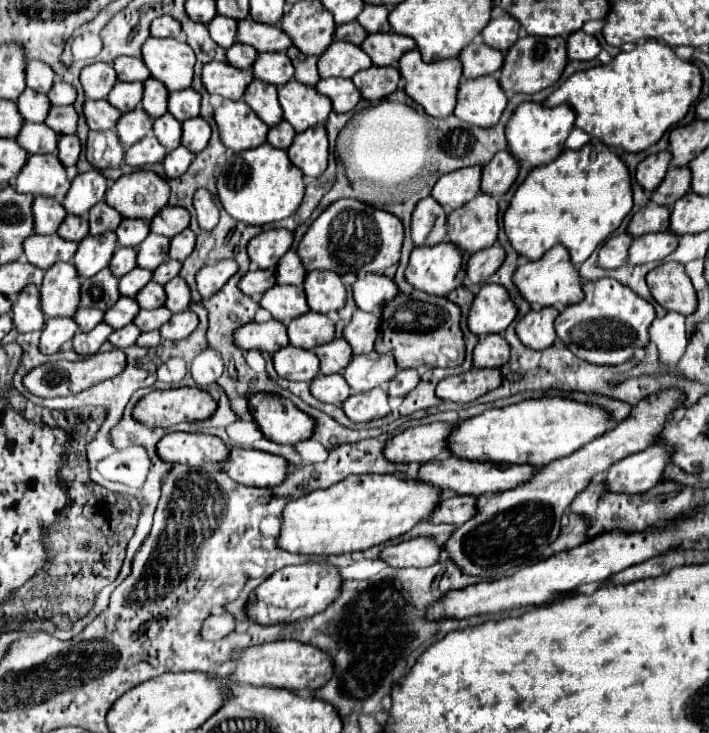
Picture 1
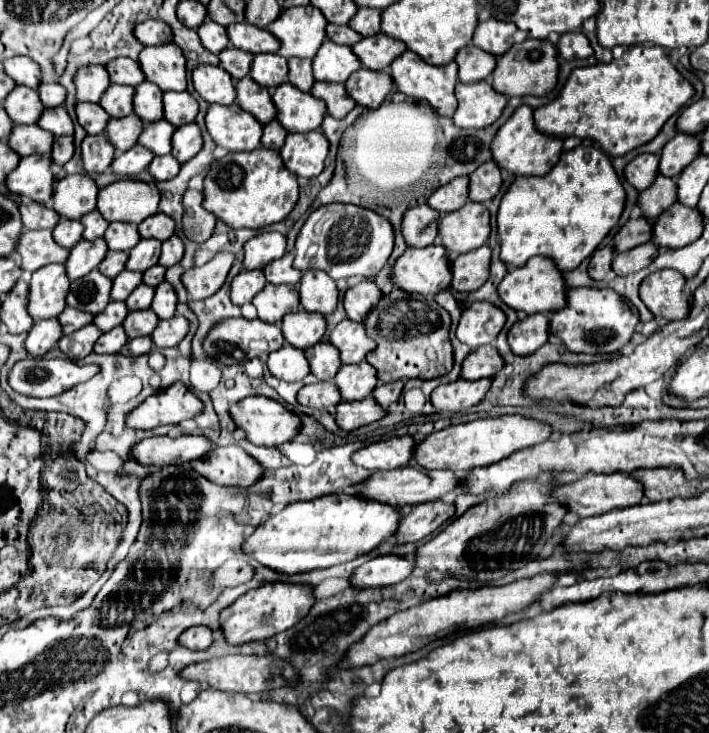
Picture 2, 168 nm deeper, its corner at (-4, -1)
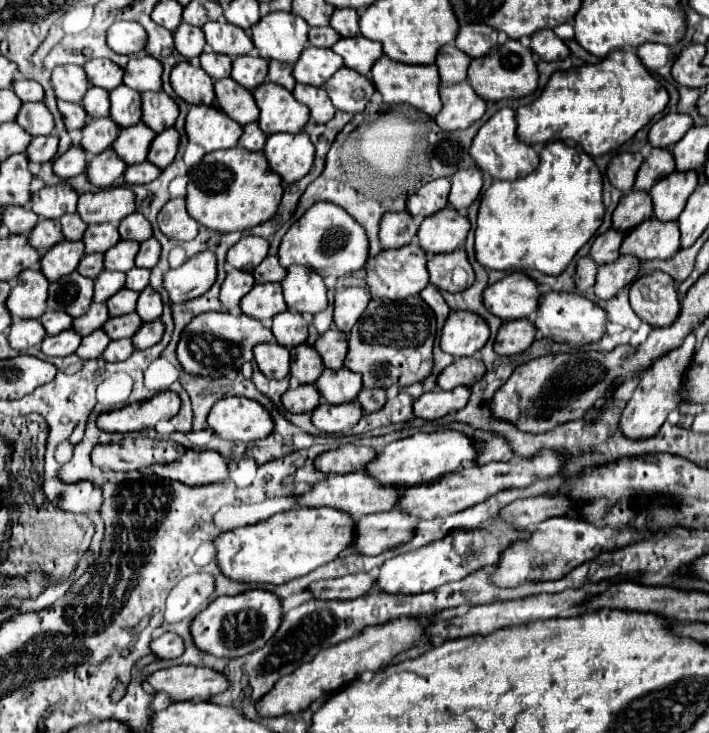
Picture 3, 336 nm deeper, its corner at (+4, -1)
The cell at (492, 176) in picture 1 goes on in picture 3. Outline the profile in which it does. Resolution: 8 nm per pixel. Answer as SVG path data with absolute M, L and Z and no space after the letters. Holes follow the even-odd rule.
M474 166L474 168L468 168L468 170L462 170L462 172L456 172L452 178L452 190L450 190L450 198L448 198L448 204L458 210L458 212L464 212L480 194L480 188L482 188L482 172Z

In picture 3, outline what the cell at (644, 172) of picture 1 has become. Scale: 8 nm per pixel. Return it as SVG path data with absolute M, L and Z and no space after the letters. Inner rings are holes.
M622 152L622 154L616 154L610 162L608 162L608 168L606 168L606 176L610 180L610 184L622 192L628 192L632 190L634 186L634 180L636 180L636 172L642 164L642 154L638 152Z

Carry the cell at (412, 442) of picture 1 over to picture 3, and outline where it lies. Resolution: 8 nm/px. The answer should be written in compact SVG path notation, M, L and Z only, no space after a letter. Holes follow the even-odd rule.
M344 444L336 450L322 452L314 458L314 468L324 474L348 474L364 470L364 466L376 456L376 452L368 446Z

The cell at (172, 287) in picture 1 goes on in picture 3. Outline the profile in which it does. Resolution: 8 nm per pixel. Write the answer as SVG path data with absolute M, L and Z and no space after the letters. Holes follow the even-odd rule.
M146 286L138 296L136 312L138 312L138 316L142 316L142 322L152 322L152 320L160 318L162 316L160 294L156 290L152 290L150 286Z

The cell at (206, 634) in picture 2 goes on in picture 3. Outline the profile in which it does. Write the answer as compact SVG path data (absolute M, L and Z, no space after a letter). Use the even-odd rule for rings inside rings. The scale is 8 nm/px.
M164 632L156 640L152 640L150 650L158 660L170 660L170 658L178 658L184 652L184 644L182 644L180 636L176 636L172 632Z

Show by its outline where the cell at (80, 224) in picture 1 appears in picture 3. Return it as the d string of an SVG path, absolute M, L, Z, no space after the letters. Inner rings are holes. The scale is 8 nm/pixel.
M40 220L32 228L32 232L28 234L28 240L30 240L30 246L38 248L40 252L52 248L58 240L62 240L62 232L60 232L58 220Z

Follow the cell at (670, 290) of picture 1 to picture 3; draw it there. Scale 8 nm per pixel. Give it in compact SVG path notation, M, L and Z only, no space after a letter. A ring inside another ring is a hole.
M652 272L632 282L630 306L650 326L670 326L680 312L674 280L664 272Z

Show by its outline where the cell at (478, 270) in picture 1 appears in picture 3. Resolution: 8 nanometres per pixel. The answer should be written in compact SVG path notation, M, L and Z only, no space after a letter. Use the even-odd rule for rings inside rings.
M456 248L454 252L448 252L448 254L430 256L428 258L428 274L430 274L430 282L434 286L438 286L440 290L448 290L448 292L462 292L464 288L472 286L472 282L474 282L474 272L472 272L472 266L466 258L464 248ZM456 268L462 268L468 276L464 286L458 286L452 280L452 274Z

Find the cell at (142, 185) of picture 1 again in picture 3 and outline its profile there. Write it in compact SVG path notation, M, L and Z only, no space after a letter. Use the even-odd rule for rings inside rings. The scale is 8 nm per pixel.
M106 188L94 194L82 194L76 212L86 224L118 224L118 220L134 212L134 194L128 188Z

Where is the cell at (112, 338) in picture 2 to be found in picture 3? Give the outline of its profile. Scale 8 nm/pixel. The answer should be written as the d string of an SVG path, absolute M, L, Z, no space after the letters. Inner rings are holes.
M94 330L94 332L88 334L86 338L82 338L82 344L78 346L76 354L78 354L80 358L84 358L84 360L88 360L88 358L98 358L98 356L102 356L104 348L108 346L108 342L110 342L110 338L106 336L104 330Z

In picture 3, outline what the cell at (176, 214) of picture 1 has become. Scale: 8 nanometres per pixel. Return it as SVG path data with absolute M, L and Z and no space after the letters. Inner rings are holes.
M134 212L134 214L126 216L126 218L120 222L118 232L120 232L120 238L122 238L122 240L142 242L142 240L152 238L152 226L150 226L150 222L148 222L140 212Z

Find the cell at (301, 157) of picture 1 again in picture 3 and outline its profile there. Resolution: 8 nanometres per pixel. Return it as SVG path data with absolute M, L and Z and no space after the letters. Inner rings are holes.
M306 132L272 134L264 144L268 166L284 182L296 182L306 176L314 162L314 146Z

